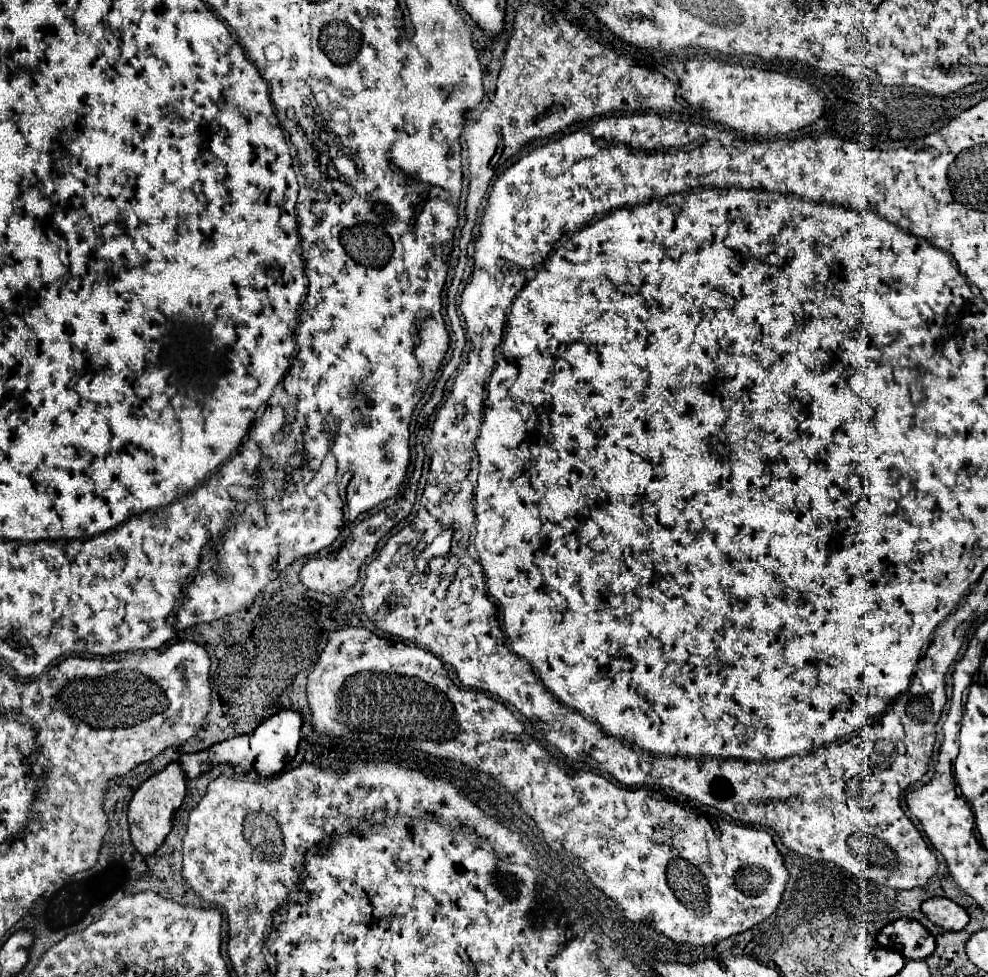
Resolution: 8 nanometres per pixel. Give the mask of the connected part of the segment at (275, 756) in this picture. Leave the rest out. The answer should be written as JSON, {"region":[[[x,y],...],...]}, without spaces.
{"region":[[[282,710],[254,730],[252,740],[258,748],[254,770],[260,776],[280,772],[296,756],[302,722],[304,718],[298,710]]]}

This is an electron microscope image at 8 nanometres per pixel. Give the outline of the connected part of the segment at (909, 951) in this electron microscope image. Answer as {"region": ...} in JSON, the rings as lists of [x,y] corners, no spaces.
{"region":[[[906,918],[884,926],[876,936],[876,944],[900,952],[904,958],[928,958],[934,952],[934,936],[920,922]]]}

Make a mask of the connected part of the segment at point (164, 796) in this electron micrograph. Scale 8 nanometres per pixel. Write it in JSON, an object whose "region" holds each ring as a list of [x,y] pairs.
{"region":[[[180,762],[168,764],[162,772],[150,776],[132,796],[130,808],[128,808],[128,824],[130,824],[130,836],[132,844],[140,854],[154,854],[156,848],[164,842],[172,828],[172,820],[180,804],[186,796],[186,774],[180,768]]]}

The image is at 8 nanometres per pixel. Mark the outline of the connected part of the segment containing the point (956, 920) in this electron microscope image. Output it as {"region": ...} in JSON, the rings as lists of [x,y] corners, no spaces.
{"region":[[[928,898],[926,902],[922,902],[922,914],[944,930],[962,930],[968,924],[968,914],[964,912],[964,908],[948,898]]]}

